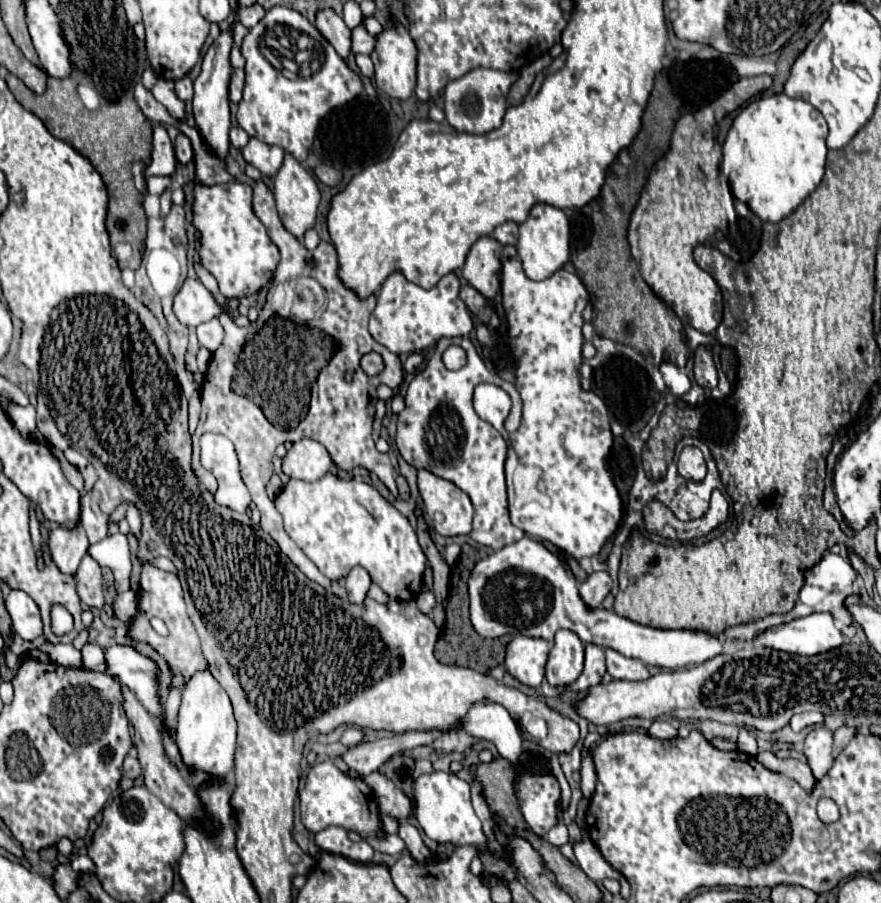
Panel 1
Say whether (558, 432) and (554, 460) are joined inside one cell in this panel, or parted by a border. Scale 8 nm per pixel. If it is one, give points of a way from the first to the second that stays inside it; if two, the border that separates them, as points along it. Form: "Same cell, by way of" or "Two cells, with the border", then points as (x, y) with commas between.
Same cell, by way of (547, 457)

